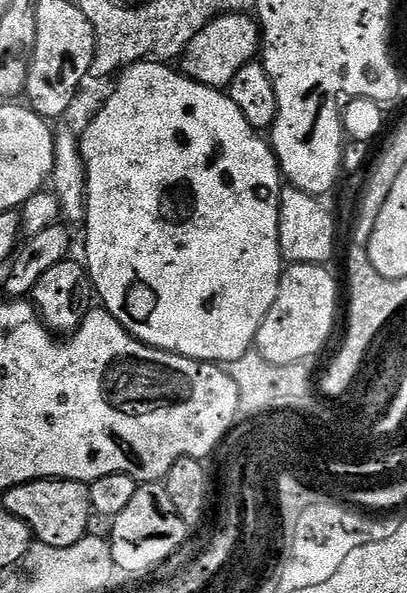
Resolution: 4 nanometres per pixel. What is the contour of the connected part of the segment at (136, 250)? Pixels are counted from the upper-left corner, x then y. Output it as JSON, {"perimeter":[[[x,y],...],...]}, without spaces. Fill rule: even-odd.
{"perimeter":[[[151,60],[129,66],[127,70],[119,75],[118,81],[120,83],[113,88],[112,95],[104,102],[104,107],[93,116],[92,123],[85,128],[84,134],[82,130],[80,151],[84,157],[84,166],[88,170],[88,221],[86,223],[86,231],[88,230],[88,258],[86,257],[86,265],[88,273],[92,275],[95,297],[99,301],[100,298],[104,301],[101,302],[103,309],[113,314],[139,342],[145,342],[147,346],[153,346],[159,350],[180,354],[183,358],[193,358],[199,362],[227,364],[238,360],[243,354],[247,354],[253,349],[258,328],[262,328],[262,324],[266,320],[266,312],[270,312],[270,308],[278,296],[278,284],[280,283],[282,273],[282,255],[280,252],[280,192],[282,189],[282,175],[280,164],[276,161],[276,155],[273,154],[271,145],[265,139],[263,142],[260,139],[263,137],[254,128],[250,128],[250,124],[246,124],[246,116],[242,116],[242,112],[238,112],[238,104],[234,104],[234,100],[230,100],[223,89],[207,86],[206,84],[198,84],[193,78],[189,78],[187,74],[177,69],[177,67],[176,71],[174,67],[175,65],[166,62],[153,62]]]}

